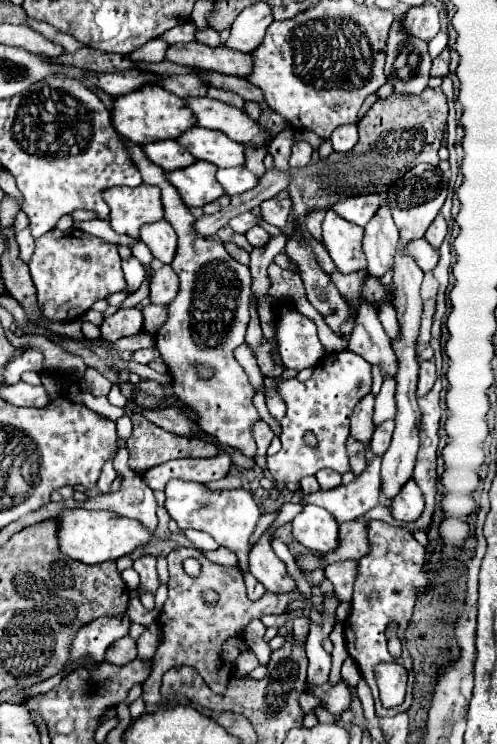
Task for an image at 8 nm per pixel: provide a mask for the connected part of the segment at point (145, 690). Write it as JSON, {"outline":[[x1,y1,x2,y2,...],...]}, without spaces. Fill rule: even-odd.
{"outline":[[180,548,168,554,168,570,170,570,170,582,168,582,168,600,160,612,160,628,162,628,162,642,152,658,152,674,142,686,142,700,146,704,146,714,154,714,160,706,160,682,164,672,168,672,174,666,190,666,194,668,208,687,214,693,226,691,234,660,238,658,238,644,242,642,242,634,246,624,252,618,262,618,264,614,282,614,290,600,298,600,300,592,292,594,272,594,266,592,260,600,252,602,246,596,244,576,238,568,228,568,210,562,200,550,194,548],[186,558,196,558,200,562,200,574,188,576,182,568,182,562],[216,590,220,594,220,602,216,606,208,606,202,600,202,592]]}

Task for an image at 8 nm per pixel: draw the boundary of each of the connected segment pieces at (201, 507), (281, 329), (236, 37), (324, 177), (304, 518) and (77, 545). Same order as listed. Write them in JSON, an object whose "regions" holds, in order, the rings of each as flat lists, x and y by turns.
{"regions":[[[170,480,166,486,166,510,180,530,202,530,210,534,220,546,226,546,238,554,239,565,248,571,248,538,260,518,260,510,246,488,212,492,204,484]],[[284,308,276,326,280,356,286,368,314,368,328,352,318,340,316,324,298,310]],[[256,2,244,8,230,28,230,38,226,40,226,48,250,54,254,52,266,34,266,28,272,24,272,10,264,2]],[[426,88,422,94,414,96,388,96,380,98,358,122,360,130,360,140,358,144,346,152,346,154,336,154,332,152,328,158,308,164,304,168,290,168,290,198,292,198,292,224,300,226,304,222,306,212,314,212,314,208,328,210,332,204,336,204,340,198,346,196,362,196,362,194,382,194,386,192,398,178,402,178,408,170,412,170,416,164,432,164,438,166,438,148,442,144,442,136,446,130,446,116,448,116,448,104,442,88]],[[304,506,304,510,292,520,294,538,308,550,326,556,338,548,338,522,336,518,318,506]],[[64,510,58,516,58,526,60,526,58,528,60,552,84,564,100,564,106,560,130,556,136,548,146,546,154,536,138,520,130,520,104,510]]]}

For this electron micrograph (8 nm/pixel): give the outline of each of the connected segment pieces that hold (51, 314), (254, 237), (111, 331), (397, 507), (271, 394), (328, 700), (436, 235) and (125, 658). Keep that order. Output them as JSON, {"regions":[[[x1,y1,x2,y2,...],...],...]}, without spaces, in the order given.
{"regions":[[[54,228,52,232,40,236,36,240,36,250,28,266,38,290,38,302,44,306,44,316,52,322,78,320,82,318,80,314,90,310,96,300,126,290,126,280,116,246,78,228,70,228,66,232]],[[256,226,256,228,252,228,252,230,246,232,246,238,248,238,248,242,252,246,262,246,262,244,268,244,270,234,262,226]],[[120,308,116,314,104,320,102,324,102,338,116,342,124,336,140,334,144,330,144,320,142,320,142,310,140,308]],[[408,480,392,502,392,516,400,522,416,522,424,512,424,496,414,480]],[[265,378,266,405,271,416,278,422,286,414,286,405,276,390,276,378]],[[326,682,322,688,320,688,320,686,312,686,310,692,312,692,314,696,322,698,324,708,326,708,328,712,332,712,334,716,338,716,338,718,340,718,340,714,342,714,344,710,348,710,350,698,352,698,352,690,350,690,344,682,336,684,336,686,332,686,332,684]],[[438,214,438,216,436,216,436,220,434,220,434,224,426,230,424,238,426,238,434,248,440,248,442,240,444,240,444,236,446,236,446,230,448,230,448,224,446,224,444,216,442,216,442,214]],[[124,636,124,638,116,640,116,642,108,648,108,652,106,652,106,662,116,664,116,666,122,666,122,664,132,662,136,656,138,656,136,640,130,638,130,636]]]}

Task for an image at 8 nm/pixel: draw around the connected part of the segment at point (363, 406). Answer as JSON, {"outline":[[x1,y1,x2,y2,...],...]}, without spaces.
{"outline":[[368,394,358,402,352,414,352,424,350,424,350,436,360,440,360,442,370,442,374,434,374,422,372,422,372,412,374,412,374,396]]}

